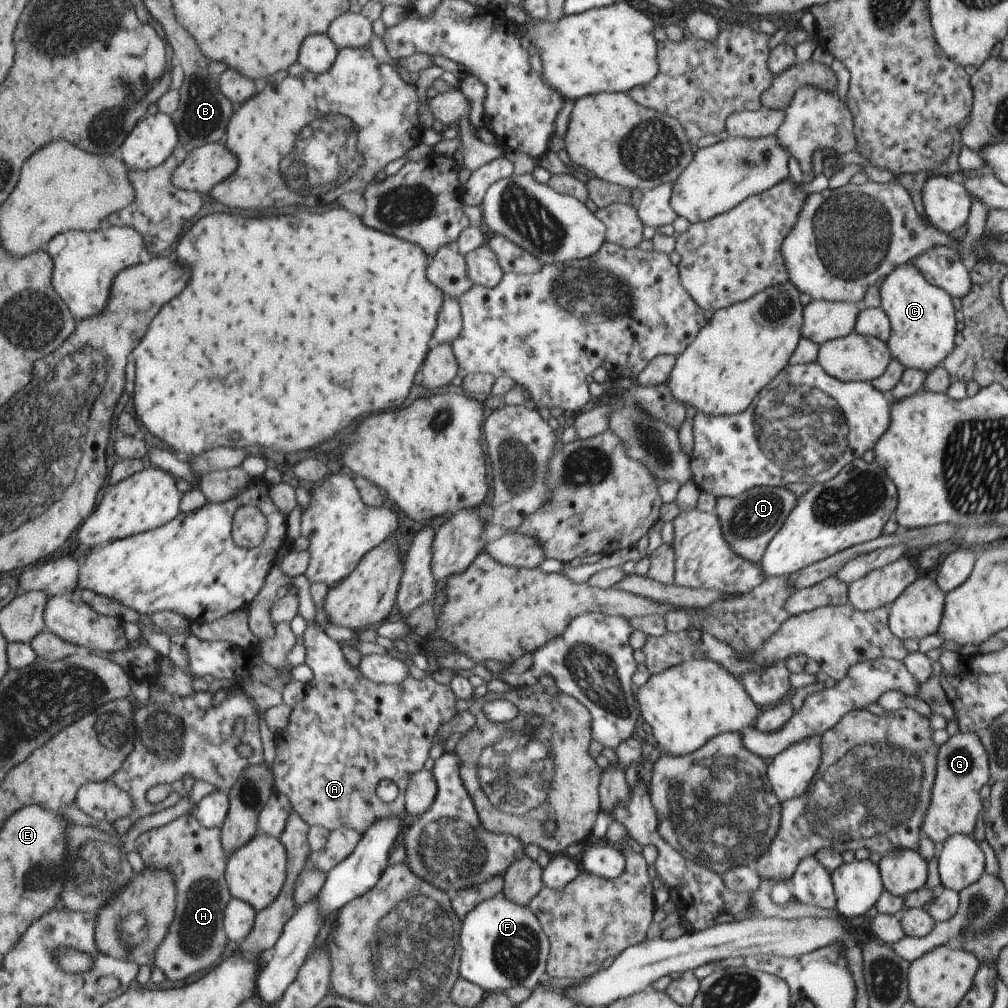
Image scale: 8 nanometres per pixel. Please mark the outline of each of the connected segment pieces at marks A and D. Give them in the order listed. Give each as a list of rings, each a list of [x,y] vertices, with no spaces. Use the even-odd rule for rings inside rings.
[[[306,575],[291,578],[291,591],[300,598],[300,615],[308,622],[305,632],[307,664],[315,677],[306,689],[306,696],[299,702],[291,717],[290,728],[282,736],[278,734],[279,754],[274,768],[276,792],[287,795],[293,808],[312,826],[327,827],[332,832],[347,827],[358,832],[366,832],[378,821],[389,817],[399,817],[404,812],[404,790],[408,780],[412,780],[416,770],[424,769],[428,752],[441,726],[456,714],[454,692],[450,686],[438,684],[430,673],[424,680],[414,680],[408,676],[394,685],[375,684],[367,680],[360,668],[348,664],[344,656],[343,644],[332,640],[324,629],[316,623],[317,607],[313,598],[312,583]],[[381,780],[390,780],[398,787],[398,797],[394,802],[382,802],[376,794]]]
[[[763,485],[746,491],[743,496],[716,497],[721,532],[726,543],[736,555],[758,563],[765,555],[770,540],[774,539],[781,531],[782,524],[789,519],[797,504],[797,498],[788,488]]]

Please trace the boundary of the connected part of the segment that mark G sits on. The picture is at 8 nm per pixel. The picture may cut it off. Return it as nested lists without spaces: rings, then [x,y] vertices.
[[[954,730],[948,742],[939,746],[931,802],[922,826],[922,835],[932,843],[945,843],[956,834],[971,836],[974,833],[976,818],[983,810],[978,790],[990,780],[989,756],[986,754],[978,734],[962,734],[959,730]]]

